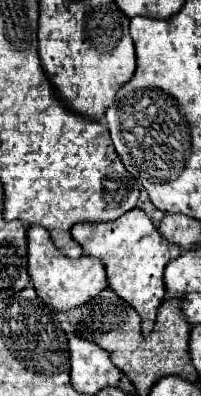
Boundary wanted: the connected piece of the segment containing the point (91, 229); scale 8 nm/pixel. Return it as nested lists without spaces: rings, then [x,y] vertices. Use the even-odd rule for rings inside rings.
[[[133,208],[119,216],[113,222],[97,222],[97,224],[75,224],[71,228],[71,236],[77,244],[81,244],[85,256],[99,258],[105,266],[107,284],[113,292],[133,306],[141,316],[141,334],[149,336],[155,324],[157,308],[165,296],[163,284],[163,270],[165,266],[175,260],[181,250],[167,242],[147,214],[139,208]]]

